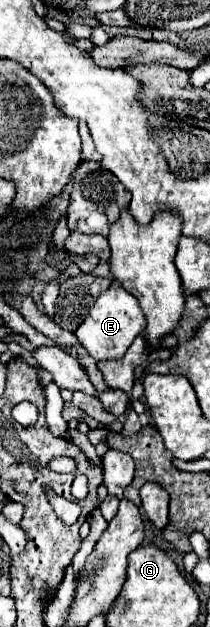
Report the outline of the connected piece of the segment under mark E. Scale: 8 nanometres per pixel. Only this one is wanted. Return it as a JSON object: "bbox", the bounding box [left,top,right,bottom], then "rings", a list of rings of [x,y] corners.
{"bbox":[75,287,147,361],"rings":[[[109,287],[99,295],[85,321],[77,327],[75,337],[95,361],[111,361],[111,359],[121,359],[129,349],[129,345],[133,343],[133,339],[141,335],[145,327],[147,321],[139,307],[139,301],[123,287]]]}

